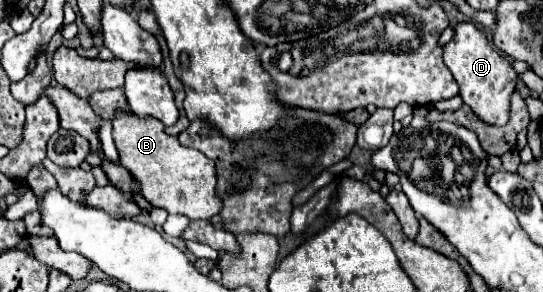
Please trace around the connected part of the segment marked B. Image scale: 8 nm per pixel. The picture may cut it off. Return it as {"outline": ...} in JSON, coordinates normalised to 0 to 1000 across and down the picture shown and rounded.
{"outline":[[[232,377],[214,384],[203,418],[221,562],[254,623],[254,651],[276,705],[302,712],[313,733],[339,733],[350,753],[383,753],[405,726],[405,685],[394,664],[398,582],[383,534],[335,500],[328,473],[309,466],[302,425],[280,397],[258,404]]]}

